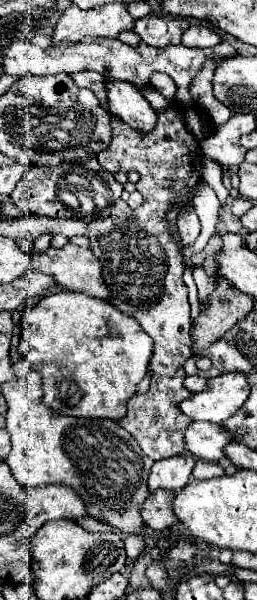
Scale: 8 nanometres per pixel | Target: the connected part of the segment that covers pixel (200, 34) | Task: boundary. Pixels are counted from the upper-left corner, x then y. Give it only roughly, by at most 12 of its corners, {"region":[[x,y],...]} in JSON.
{"region":[[191,24],[181,44],[211,48],[221,36],[203,24]]}

